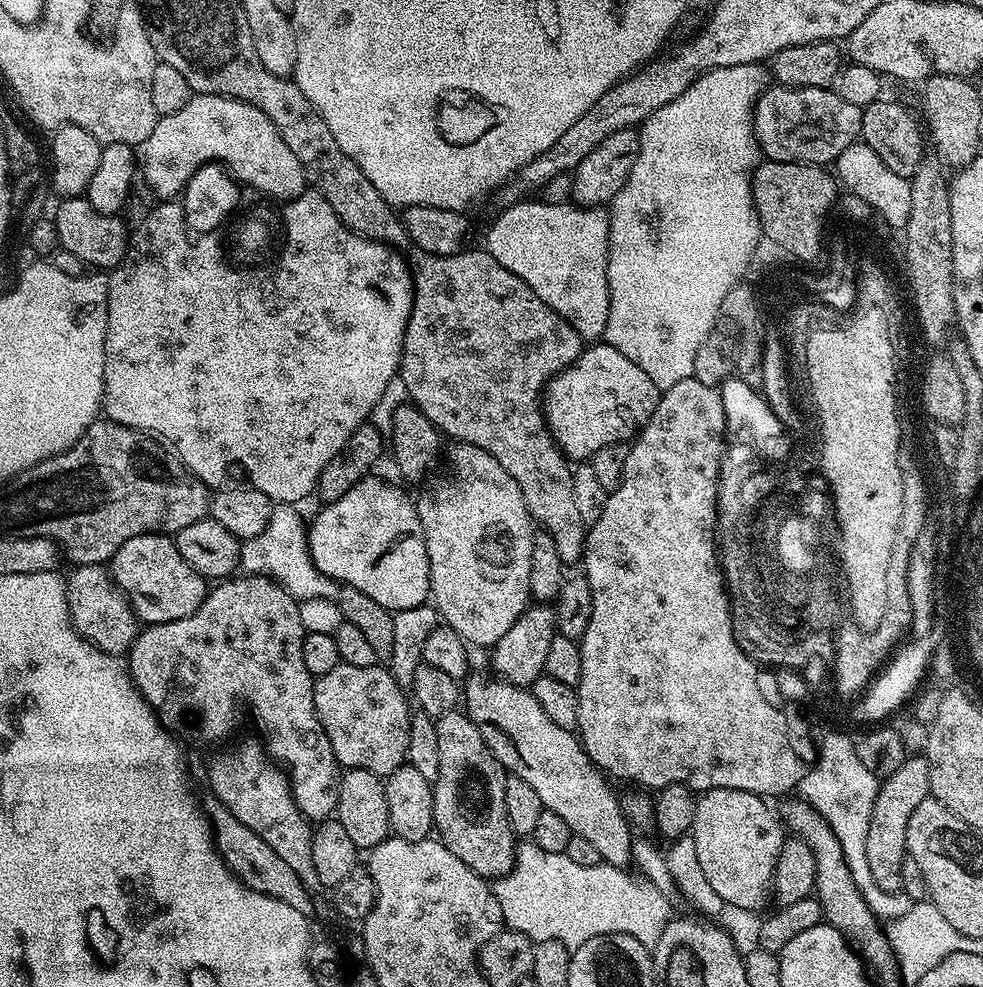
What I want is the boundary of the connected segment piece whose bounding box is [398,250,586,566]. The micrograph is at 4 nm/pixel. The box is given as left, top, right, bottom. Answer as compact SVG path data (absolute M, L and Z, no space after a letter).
M419 250L407 253L406 259L412 273L412 309L408 325L404 328L398 376L406 384L408 400L415 404L418 411L426 414L426 418L436 427L437 432L445 437L453 436L451 438L453 441L478 446L478 450L486 450L486 454L490 454L490 458L494 458L494 462L498 462L498 466L502 466L502 470L506 470L506 474L510 474L510 478L514 478L514 482L518 482L518 490L522 490L522 498L526 502L528 515L542 531L550 534L550 538L554 542L554 550L558 550L558 558L562 558L565 566L579 565L584 559L586 525L578 515L574 503L573 465L568 457L561 452L556 440L548 431L548 425L544 422L542 393L553 376L556 376L562 369L568 368L580 357L586 347L585 341L581 340L578 333L557 312L550 310L550 306L546 306L546 302L542 302L542 298L538 298L538 294L534 294L534 290L530 290L530 286L526 286L526 282L522 282L522 278L510 274L510 270L506 270L506 266L499 264L490 253L486 250L468 251L461 250L454 253L453 256L431 256L429 252Z

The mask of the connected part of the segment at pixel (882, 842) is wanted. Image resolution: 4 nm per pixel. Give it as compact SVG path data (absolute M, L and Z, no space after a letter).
M920 754L909 755L907 760L894 770L894 774L883 777L878 794L874 798L874 814L870 814L870 830L866 833L866 862L874 882L887 892L899 892L902 886L902 862L906 858L906 826L910 814L930 796L930 766Z

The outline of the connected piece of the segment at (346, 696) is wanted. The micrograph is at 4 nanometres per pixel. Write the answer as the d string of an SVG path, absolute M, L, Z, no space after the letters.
M340 663L330 674L315 677L312 689L318 722L322 722L322 730L326 730L330 746L334 746L334 758L341 769L361 768L387 778L405 763L412 721L408 712L410 700L387 667L379 663L374 666Z

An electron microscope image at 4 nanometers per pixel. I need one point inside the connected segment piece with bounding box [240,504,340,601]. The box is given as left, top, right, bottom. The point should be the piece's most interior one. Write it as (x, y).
(280, 551)

